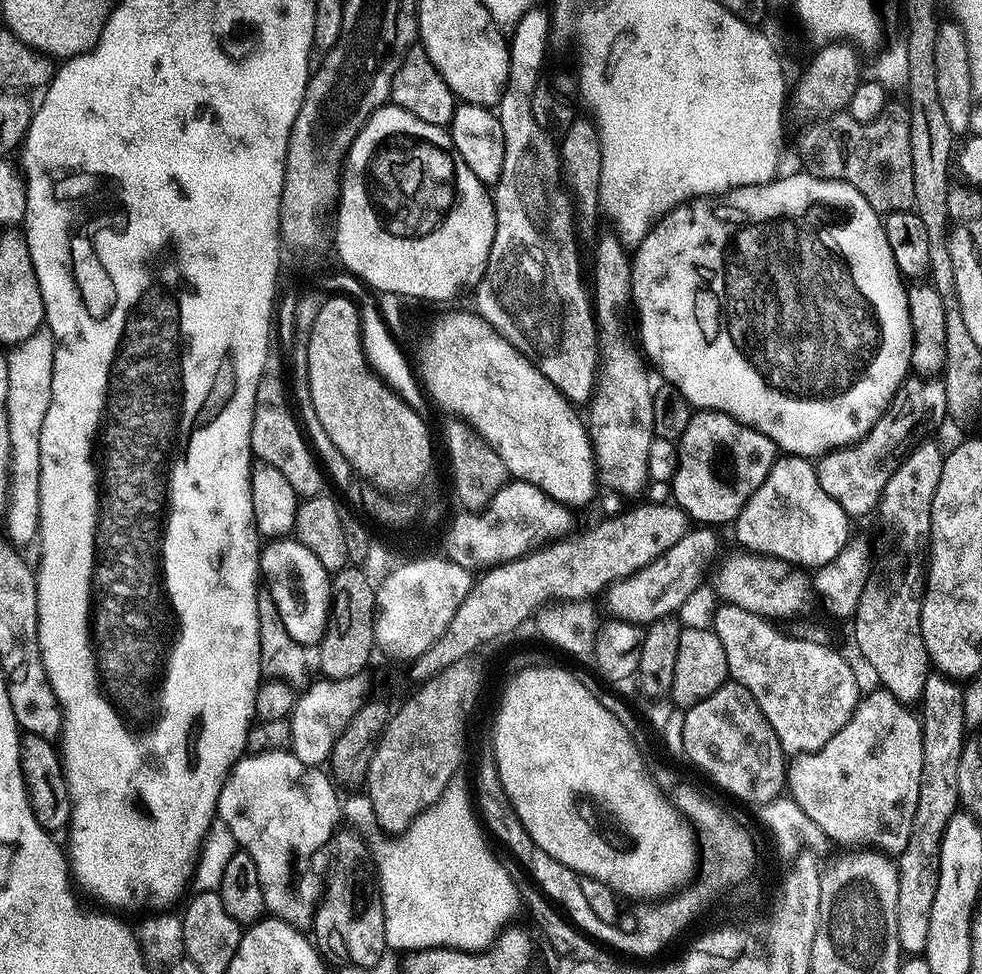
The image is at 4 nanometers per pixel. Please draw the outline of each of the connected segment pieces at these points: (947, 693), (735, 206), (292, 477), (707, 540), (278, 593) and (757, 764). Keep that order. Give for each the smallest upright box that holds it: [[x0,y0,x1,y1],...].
[[898,670,966,953],[631,170,912,458],[252,370,325,497],[602,526,720,626],[260,538,332,646],[682,682,786,806]]

